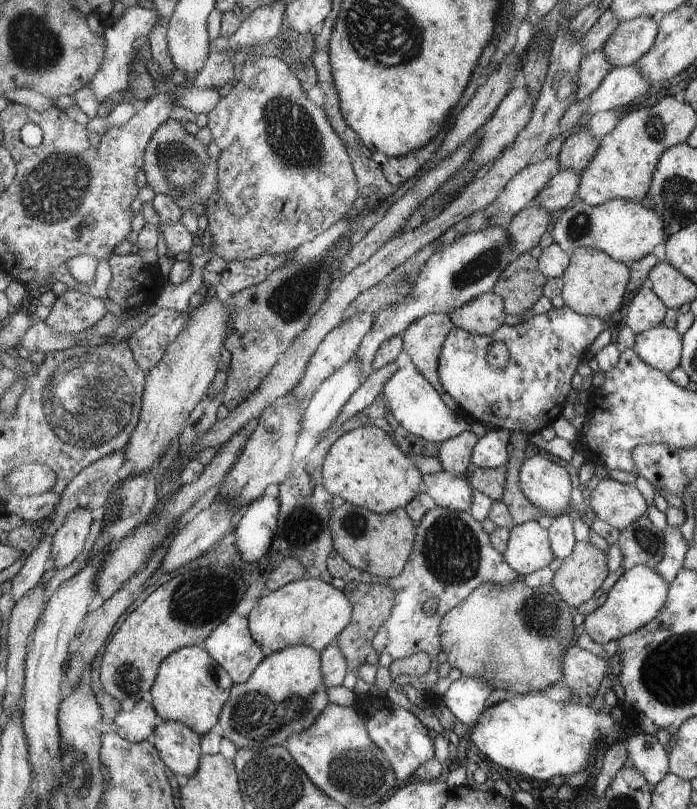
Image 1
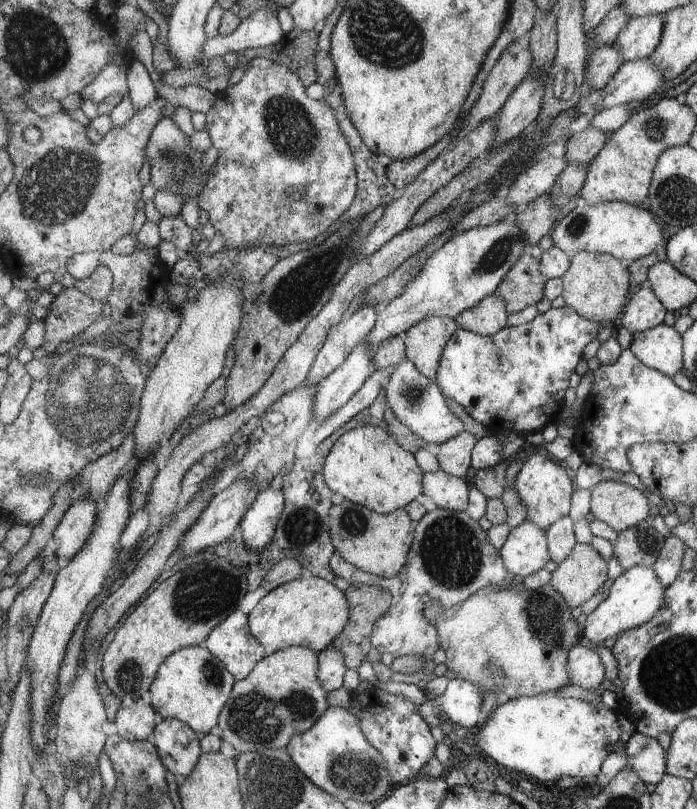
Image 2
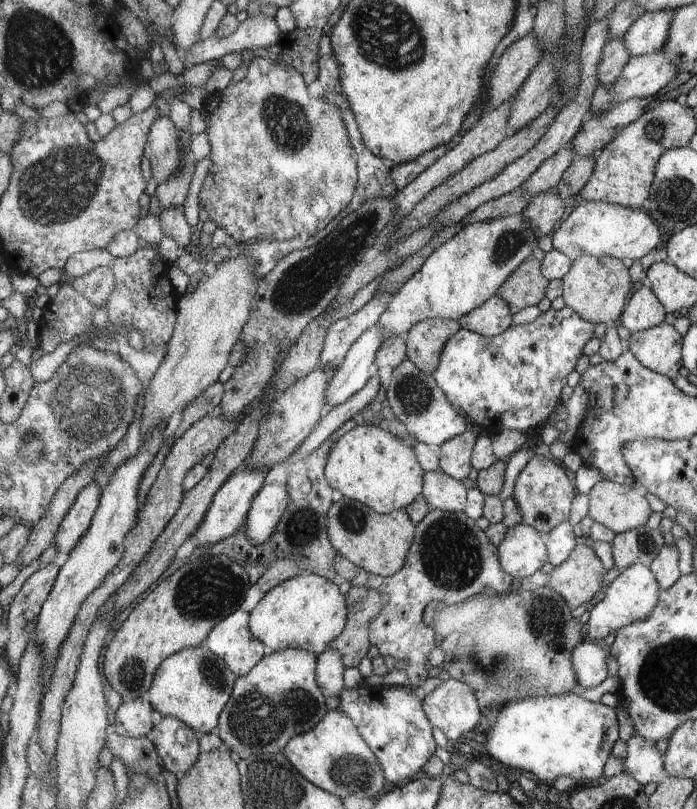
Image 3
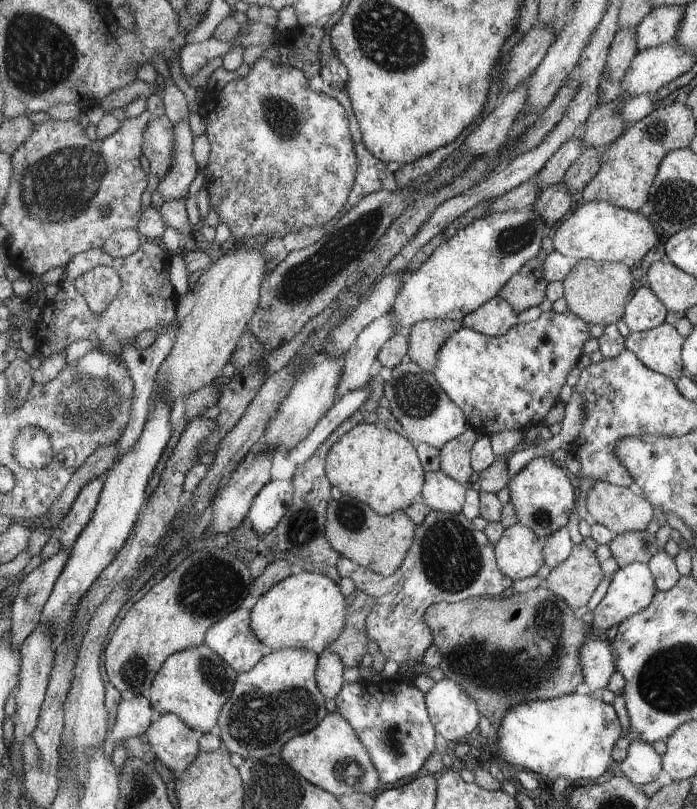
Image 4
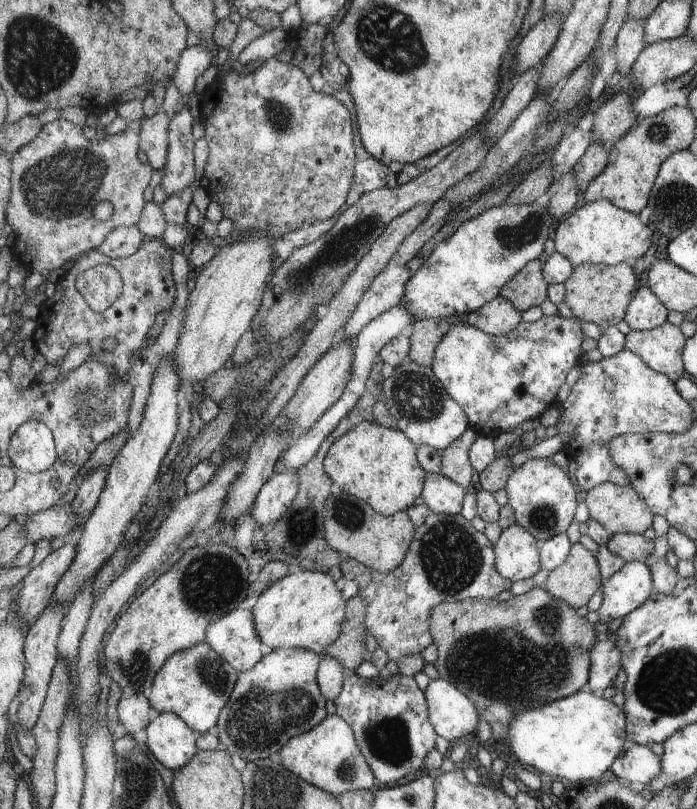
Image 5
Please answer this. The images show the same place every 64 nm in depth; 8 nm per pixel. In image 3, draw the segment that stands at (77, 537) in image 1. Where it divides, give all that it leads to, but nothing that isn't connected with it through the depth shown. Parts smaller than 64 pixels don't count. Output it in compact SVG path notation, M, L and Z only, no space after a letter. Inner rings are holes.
M97 481L86 486L74 500L70 511L64 516L56 532L56 550L69 555L78 540L90 527L92 516L99 506L101 489Z

